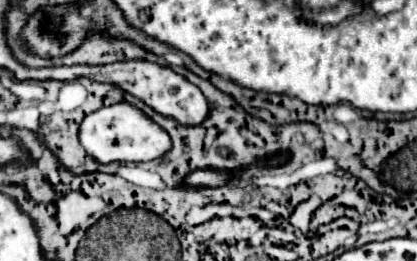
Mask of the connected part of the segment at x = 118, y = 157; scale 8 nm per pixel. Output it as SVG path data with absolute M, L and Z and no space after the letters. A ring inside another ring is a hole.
M115 103L109 107L101 107L87 115L81 123L79 139L87 153L97 159L99 163L139 163L139 161L153 161L171 151L171 139L165 129L161 129L153 119L149 119L139 107L131 103Z

